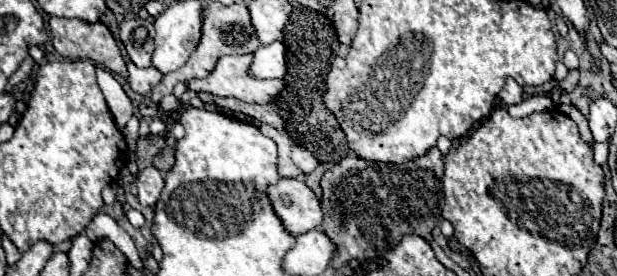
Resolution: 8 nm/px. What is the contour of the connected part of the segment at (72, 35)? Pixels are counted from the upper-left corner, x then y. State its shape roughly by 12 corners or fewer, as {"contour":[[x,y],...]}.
{"contour":[[49,17],[53,45],[127,79],[121,51],[103,23]]}

